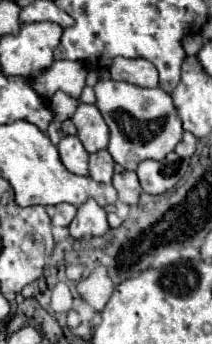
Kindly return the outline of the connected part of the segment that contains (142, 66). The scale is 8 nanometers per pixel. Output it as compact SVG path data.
M116 58L110 66L110 74L114 80L124 80L124 82L144 86L144 88L158 86L158 70L152 62L144 58L136 58L136 60Z

